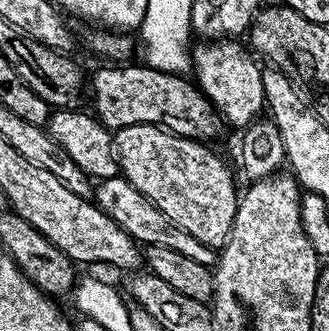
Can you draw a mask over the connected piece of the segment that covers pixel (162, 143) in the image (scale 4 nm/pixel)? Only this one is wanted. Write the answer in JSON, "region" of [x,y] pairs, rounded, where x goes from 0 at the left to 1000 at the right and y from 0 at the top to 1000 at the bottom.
{"region":[[[398,375],[347,399],[353,480],[371,529],[447,604],[468,610],[517,671],[657,755],[705,701],[723,568],[717,580],[717,544],[690,489],[620,435],[629,432],[596,417],[538,411],[483,375]]]}

